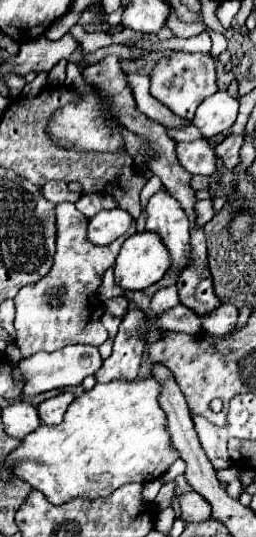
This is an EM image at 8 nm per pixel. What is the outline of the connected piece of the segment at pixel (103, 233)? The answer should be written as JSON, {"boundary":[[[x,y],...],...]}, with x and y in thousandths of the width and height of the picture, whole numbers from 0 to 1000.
{"boundary":[[[398,391],[344,417],[344,447],[367,458],[422,458],[477,439],[516,417],[516,402],[492,391]]]}

